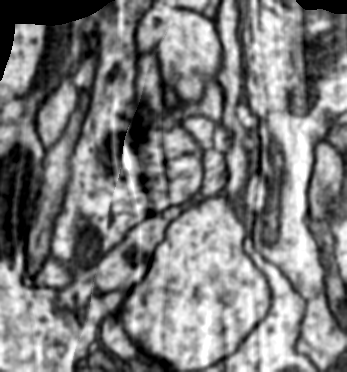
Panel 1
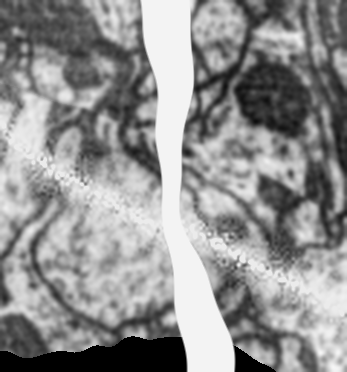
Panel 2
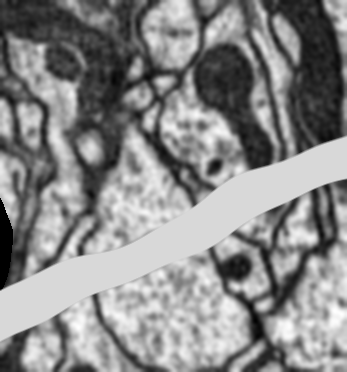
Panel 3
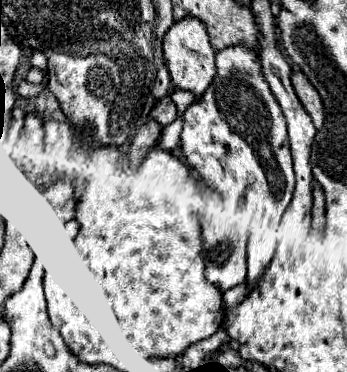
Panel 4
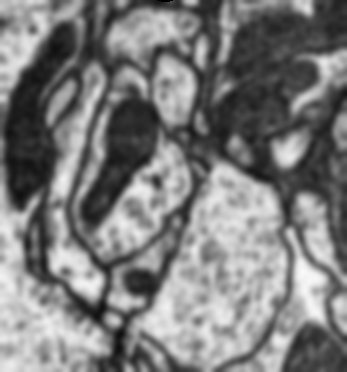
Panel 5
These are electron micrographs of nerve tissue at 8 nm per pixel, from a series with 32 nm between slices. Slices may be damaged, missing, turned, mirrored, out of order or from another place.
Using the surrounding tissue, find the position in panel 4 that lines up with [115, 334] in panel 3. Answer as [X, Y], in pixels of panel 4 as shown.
[63, 333]

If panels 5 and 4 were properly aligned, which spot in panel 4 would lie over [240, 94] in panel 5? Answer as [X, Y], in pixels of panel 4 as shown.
[131, 52]

